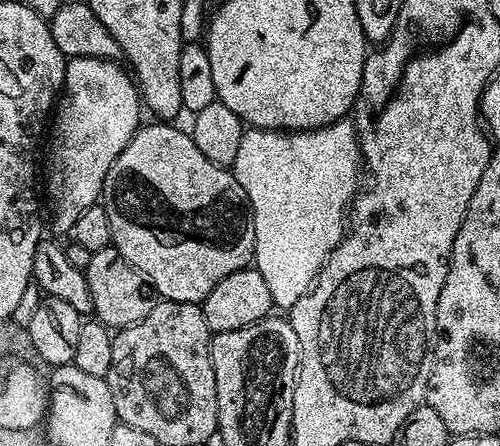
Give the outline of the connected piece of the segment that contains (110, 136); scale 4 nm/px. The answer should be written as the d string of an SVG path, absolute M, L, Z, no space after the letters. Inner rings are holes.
M76 57L66 60L66 82L62 84L60 102L52 115L52 126L48 131L50 156L46 159L46 191L62 199L58 203L59 215L54 219L54 227L58 231L65 232L74 224L76 217L84 213L84 209L99 202L104 177L108 169L112 169L112 161L120 157L120 153L126 148L128 141L132 141L134 132L140 126L138 120L140 96L137 86L133 78L129 74L124 75L118 65L115 60L96 57Z

